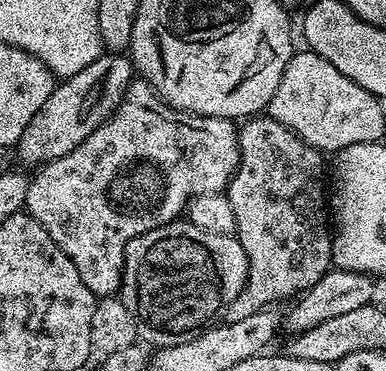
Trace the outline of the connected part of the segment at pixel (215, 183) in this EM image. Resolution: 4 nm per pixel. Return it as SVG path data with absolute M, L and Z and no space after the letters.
M135 77L128 85L119 108L101 126L93 129L93 133L89 133L89 137L85 137L85 141L81 141L81 145L77 145L77 149L73 149L73 153L65 153L65 157L42 164L36 170L39 172L35 176L33 174L30 176L27 184L25 211L43 226L45 233L49 233L49 237L53 237L53 241L57 241L61 253L65 253L65 257L69 257L69 261L73 261L73 265L77 265L77 273L81 273L81 281L85 281L85 285L89 285L93 294L97 297L111 297L118 292L119 285L123 282L123 254L129 241L133 241L133 237L137 237L149 229L157 229L166 223L176 222L186 212L188 203L195 196L222 192L230 183L237 168L239 168L239 133L232 120L208 115L191 115L188 111L178 111L176 107L170 107L166 101L159 98L151 84Z

